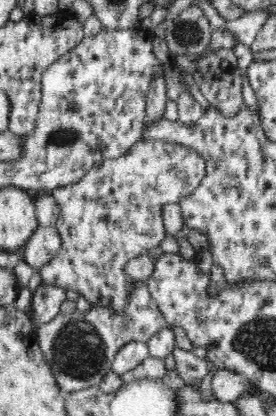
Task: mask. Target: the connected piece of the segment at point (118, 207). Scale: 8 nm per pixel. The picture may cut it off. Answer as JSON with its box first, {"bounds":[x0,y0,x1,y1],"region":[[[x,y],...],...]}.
{"bounds":[35,141,205,313],"region":[[[145,141],[133,144],[131,149],[125,153],[125,155],[121,155],[121,157],[103,160],[101,165],[98,165],[96,168],[90,168],[90,170],[74,184],[53,189],[50,196],[56,199],[60,207],[60,216],[56,221],[55,228],[57,228],[57,234],[59,234],[59,238],[61,238],[61,245],[56,256],[53,257],[47,265],[35,269],[40,274],[41,285],[56,285],[66,290],[77,291],[79,295],[83,296],[85,300],[89,302],[91,307],[96,308],[97,306],[105,305],[105,308],[113,309],[113,313],[124,313],[128,306],[126,303],[128,302],[129,293],[132,293],[134,285],[139,282],[139,280],[135,280],[125,273],[125,264],[134,257],[148,254],[154,247],[160,247],[161,241],[165,239],[167,234],[162,216],[163,208],[169,204],[179,204],[183,198],[187,198],[190,193],[193,193],[195,189],[201,186],[201,179],[205,176],[205,160],[203,160],[203,156],[190,147],[175,145],[173,142]]]}

